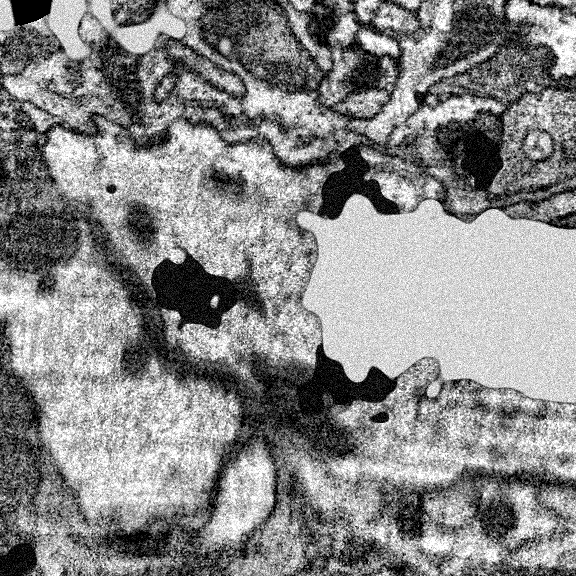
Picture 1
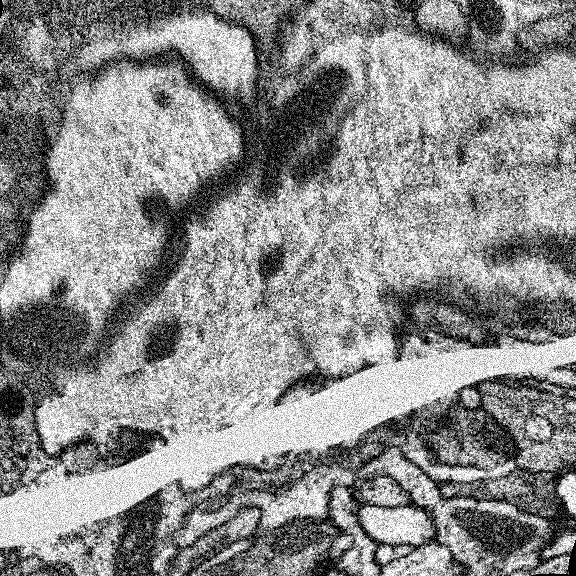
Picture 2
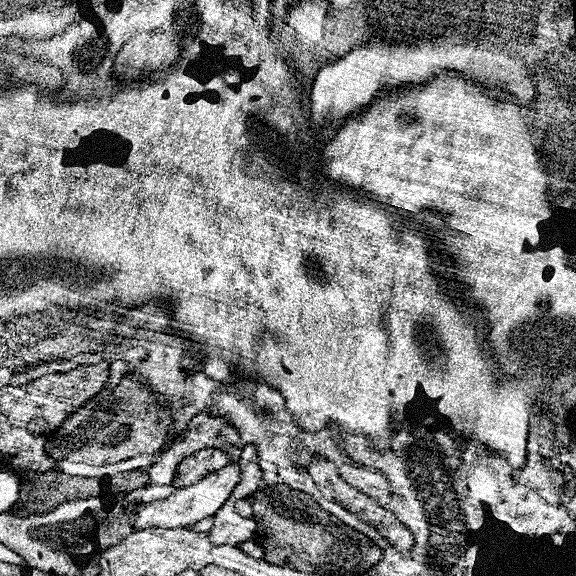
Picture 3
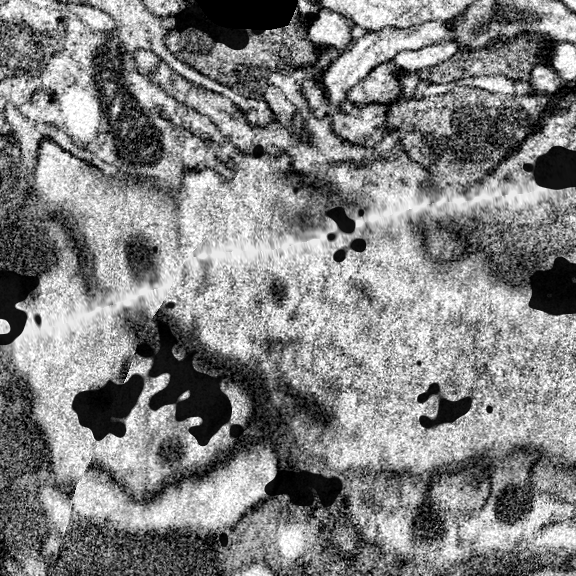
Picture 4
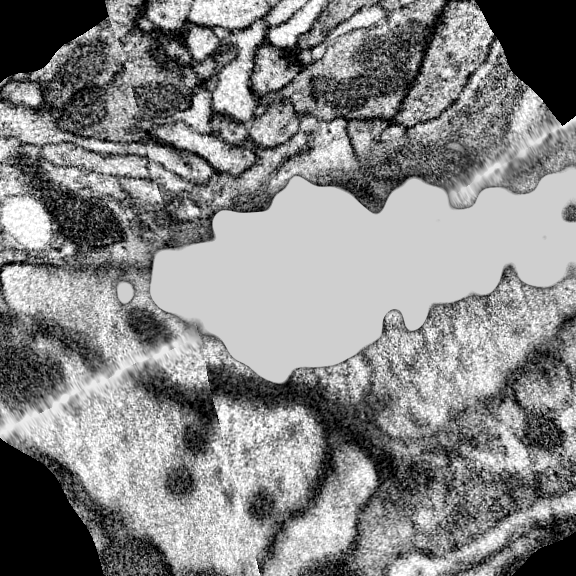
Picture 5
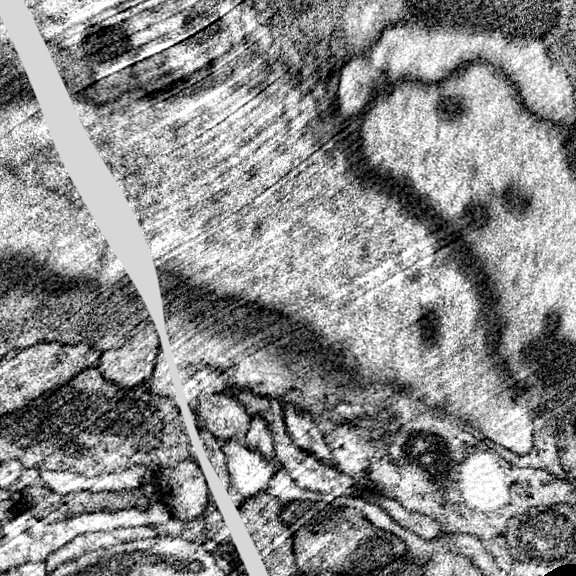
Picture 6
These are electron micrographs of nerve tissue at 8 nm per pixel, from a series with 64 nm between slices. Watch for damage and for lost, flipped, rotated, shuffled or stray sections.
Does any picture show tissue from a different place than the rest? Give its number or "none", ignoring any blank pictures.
none

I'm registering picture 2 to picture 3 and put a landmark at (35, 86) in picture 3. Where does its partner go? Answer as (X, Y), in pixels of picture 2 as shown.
(540, 49)

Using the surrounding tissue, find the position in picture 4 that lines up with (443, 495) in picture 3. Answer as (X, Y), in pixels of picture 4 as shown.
(116, 105)

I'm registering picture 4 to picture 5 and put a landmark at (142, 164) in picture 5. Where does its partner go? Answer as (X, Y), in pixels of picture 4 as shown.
(210, 102)

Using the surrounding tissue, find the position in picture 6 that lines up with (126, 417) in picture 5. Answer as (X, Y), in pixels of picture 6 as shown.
(521, 276)

